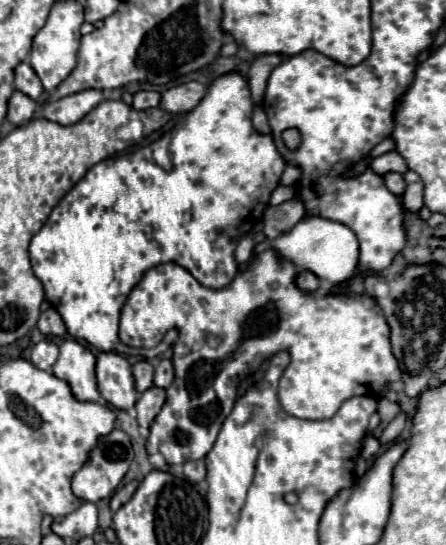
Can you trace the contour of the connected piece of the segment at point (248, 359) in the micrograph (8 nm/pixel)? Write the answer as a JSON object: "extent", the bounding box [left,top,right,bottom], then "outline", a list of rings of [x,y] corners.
{"extent":[120,250,402,464],"outline":[[[266,250],[256,254],[246,270],[238,272],[234,280],[220,288],[206,288],[202,286],[188,270],[182,266],[168,262],[150,268],[142,280],[132,288],[122,308],[120,318],[120,340],[126,346],[146,348],[156,346],[168,328],[184,328],[196,332],[196,342],[190,346],[190,352],[182,354],[176,352],[174,372],[176,378],[172,386],[166,390],[168,398],[162,406],[160,414],[156,416],[154,424],[150,426],[148,438],[148,452],[160,452],[168,464],[184,464],[186,460],[200,460],[204,458],[222,428],[222,422],[232,412],[234,402],[238,398],[238,390],[232,386],[234,378],[254,374],[262,362],[270,360],[278,352],[290,354],[290,364],[280,380],[278,398],[282,408],[296,416],[308,420],[326,420],[336,414],[336,410],[350,400],[352,396],[382,396],[382,388],[386,384],[398,382],[402,372],[398,368],[396,358],[390,350],[390,330],[384,320],[380,306],[368,296],[360,294],[328,294],[328,296],[314,296],[312,292],[304,292],[296,284],[298,270],[296,266],[282,258],[276,250]]]}

